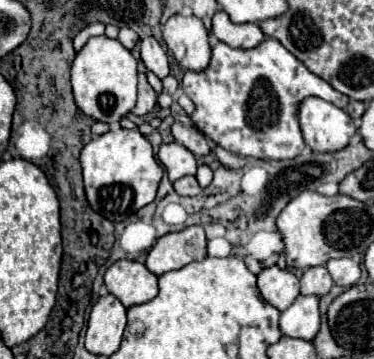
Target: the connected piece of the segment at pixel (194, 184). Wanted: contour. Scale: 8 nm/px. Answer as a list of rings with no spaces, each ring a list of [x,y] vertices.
[[[183,176],[183,178],[179,178],[173,184],[173,188],[181,196],[197,196],[201,192],[201,186],[199,186],[199,182],[197,182],[195,176]]]

